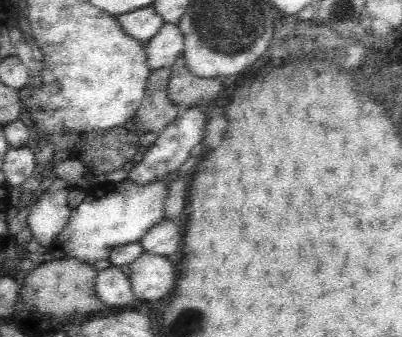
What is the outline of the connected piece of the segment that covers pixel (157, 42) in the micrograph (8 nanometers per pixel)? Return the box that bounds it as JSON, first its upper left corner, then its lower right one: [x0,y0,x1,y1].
[146,23,184,68]

